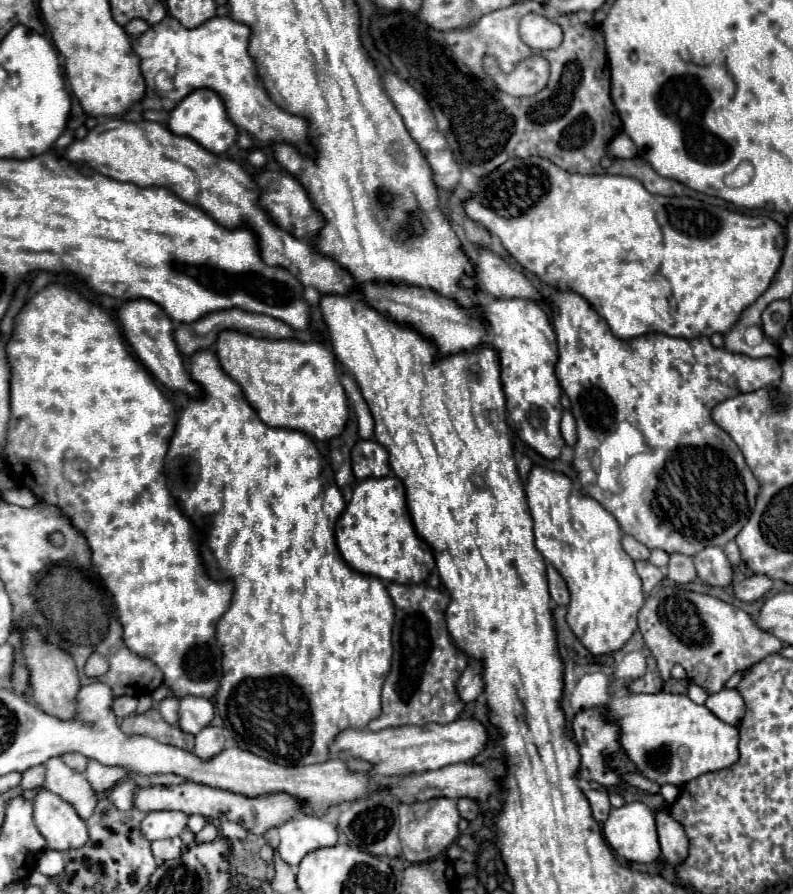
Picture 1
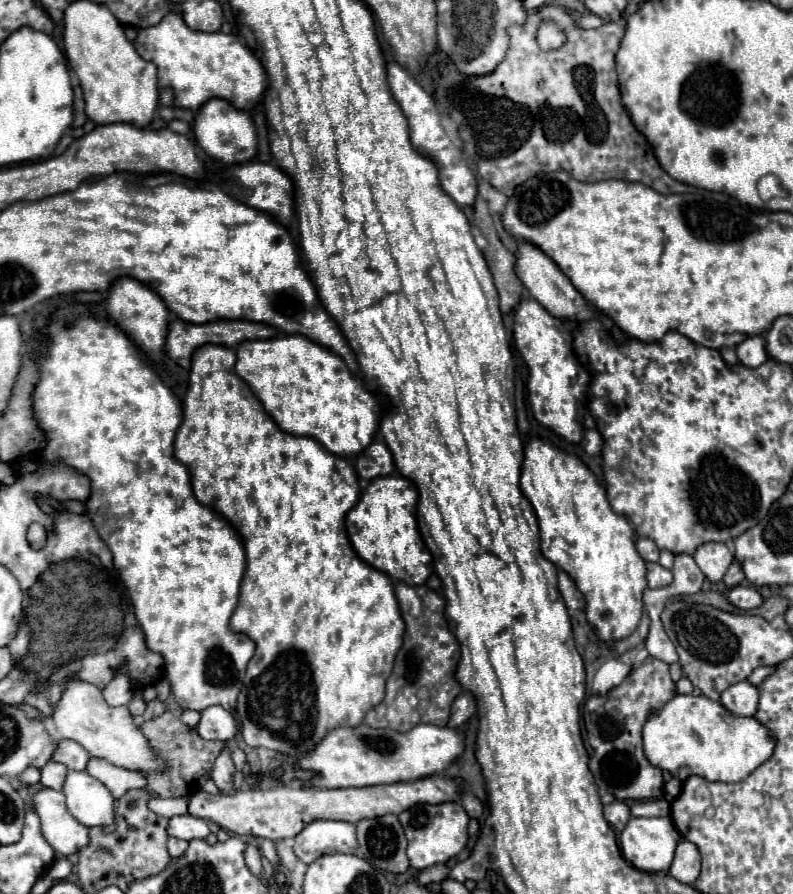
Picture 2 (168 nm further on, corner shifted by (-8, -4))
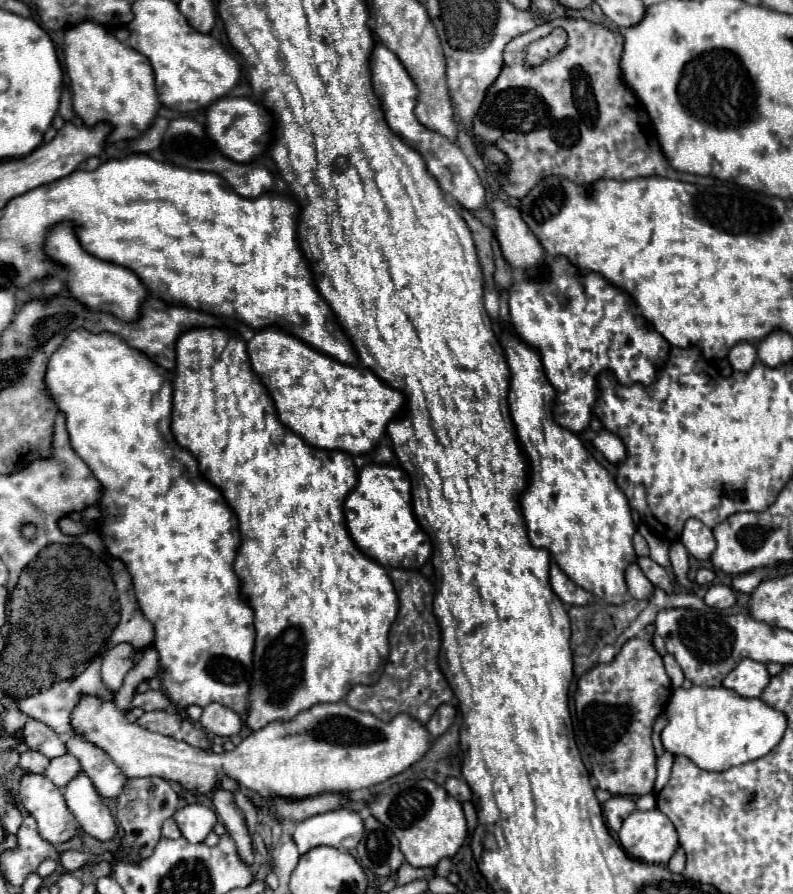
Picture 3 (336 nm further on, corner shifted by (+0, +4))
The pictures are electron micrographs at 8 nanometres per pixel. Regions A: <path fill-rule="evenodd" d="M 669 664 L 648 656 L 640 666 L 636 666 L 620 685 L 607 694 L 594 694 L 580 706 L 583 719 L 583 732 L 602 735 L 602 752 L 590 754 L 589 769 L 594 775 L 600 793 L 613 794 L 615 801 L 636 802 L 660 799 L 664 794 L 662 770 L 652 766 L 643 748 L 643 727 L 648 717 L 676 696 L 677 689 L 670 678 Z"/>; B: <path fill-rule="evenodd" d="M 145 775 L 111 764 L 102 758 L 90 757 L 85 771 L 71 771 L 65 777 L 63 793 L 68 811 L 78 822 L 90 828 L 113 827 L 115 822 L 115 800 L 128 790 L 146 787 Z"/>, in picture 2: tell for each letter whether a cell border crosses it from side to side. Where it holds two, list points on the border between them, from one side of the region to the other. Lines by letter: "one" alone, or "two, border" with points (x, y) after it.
A: one
B: two, border (84, 771), (95, 777), (115, 799)

